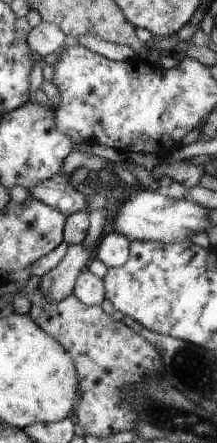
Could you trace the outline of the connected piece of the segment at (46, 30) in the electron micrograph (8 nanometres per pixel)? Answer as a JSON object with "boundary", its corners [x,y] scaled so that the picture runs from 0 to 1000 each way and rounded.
{"boundary":[[[198,47],[166,61],[152,61],[124,81],[115,81],[124,99],[143,113],[184,131],[217,122],[281,124],[300,117],[304,74],[286,61]]]}

